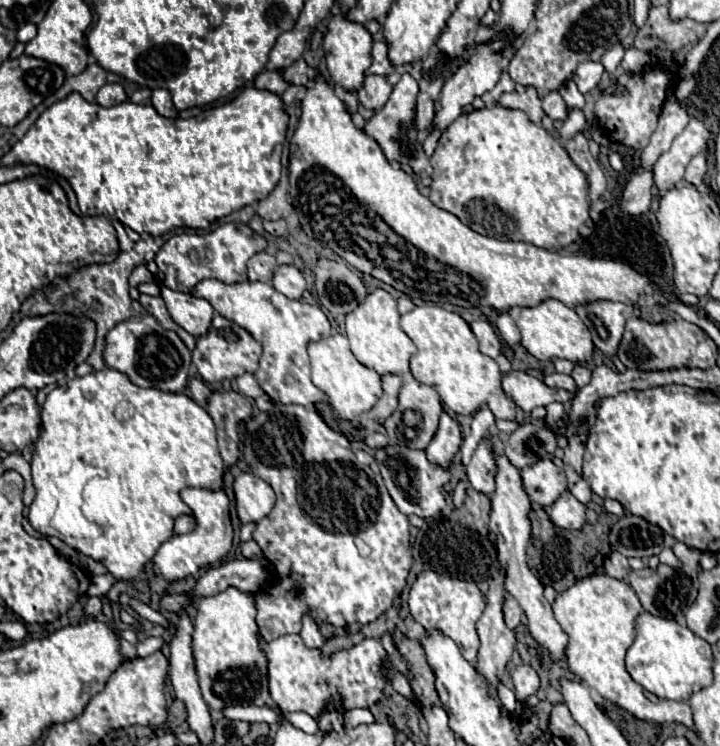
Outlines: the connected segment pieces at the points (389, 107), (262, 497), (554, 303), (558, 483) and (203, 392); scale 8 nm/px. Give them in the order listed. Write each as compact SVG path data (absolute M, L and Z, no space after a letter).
M404 74L400 78L400 82L394 86L392 90L392 96L390 100L386 102L386 106L376 112L372 118L364 120L362 124L362 130L372 136L384 156L390 160L390 162L398 162L398 164L406 164L414 170L414 174L418 178L426 178L426 176L432 175L432 166L430 166L430 158L426 156L424 148L422 148L422 142L418 142L418 128L416 128L416 112L414 112L414 104L416 104L416 94L418 94L418 82L410 76L410 74Z
M242 472L234 480L234 494L240 522L258 522L274 506L274 490L266 480L252 472Z
M546 300L534 308L522 308L516 324L522 334L522 346L538 360L560 358L570 360L574 364L588 364L594 356L590 330L586 328L586 324L582 324L582 320L572 308L568 308L558 300Z
M540 460L534 466L524 468L520 476L528 496L542 506L554 504L554 500L568 490L564 468L558 468L552 460Z
M192 378L190 384L188 384L188 390L190 390L190 396L194 402L198 402L200 406L206 404L206 396L208 396L208 386L200 380L200 378Z

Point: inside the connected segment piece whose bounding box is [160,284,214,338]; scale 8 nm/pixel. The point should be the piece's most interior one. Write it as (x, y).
(194, 315)

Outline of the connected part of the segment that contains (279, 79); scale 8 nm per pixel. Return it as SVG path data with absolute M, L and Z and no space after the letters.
M264 70L256 76L254 86L260 90L270 90L274 94L284 94L284 90L290 86L284 80L284 72L282 70Z

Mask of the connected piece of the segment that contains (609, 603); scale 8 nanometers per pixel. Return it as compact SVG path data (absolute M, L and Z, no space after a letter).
M593 574L562 592L554 600L552 610L558 624L568 634L566 664L570 672L576 674L586 686L598 690L606 700L628 710L638 720L656 724L684 724L687 728L694 729L688 702L660 700L658 704L652 704L644 696L644 688L636 684L624 668L626 650L636 638L636 618L644 610L630 584L606 574Z

